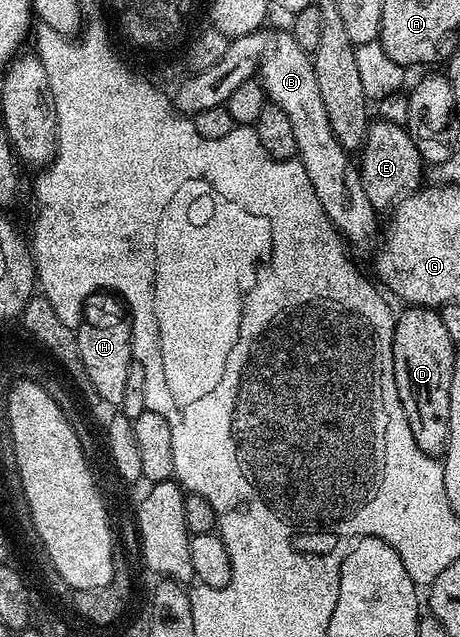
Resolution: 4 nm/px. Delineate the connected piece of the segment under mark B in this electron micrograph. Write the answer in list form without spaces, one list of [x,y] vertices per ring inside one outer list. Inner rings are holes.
[[[286,31],[279,36],[276,35],[272,50],[262,66],[259,67],[259,78],[262,87],[266,91],[269,102],[277,105],[289,117],[292,126],[292,133],[295,134],[297,145],[297,159],[304,165],[305,172],[308,173],[308,179],[313,185],[317,200],[320,201],[324,213],[332,221],[337,230],[344,236],[347,244],[362,247],[372,238],[378,227],[378,212],[375,210],[368,195],[364,191],[361,172],[357,166],[350,161],[351,156],[346,152],[332,133],[328,122],[328,115],[325,112],[324,101],[321,100],[320,87],[316,82],[314,63],[309,52],[300,49],[291,32]]]

